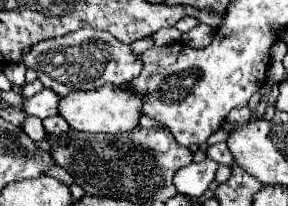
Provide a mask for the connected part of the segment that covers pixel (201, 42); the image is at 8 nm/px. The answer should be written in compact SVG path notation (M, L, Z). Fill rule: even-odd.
M200 24L196 28L192 28L190 32L182 34L182 42L192 46L192 48L206 48L214 38L214 28L212 26L206 26L206 24Z

